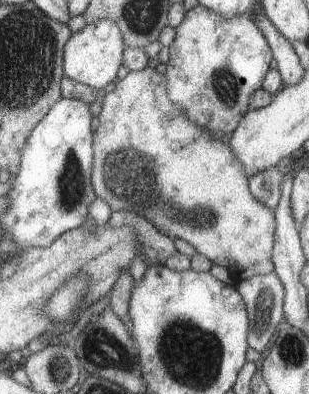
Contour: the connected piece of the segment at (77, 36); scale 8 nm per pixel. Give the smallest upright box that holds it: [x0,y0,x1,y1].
[63,19,124,90]

